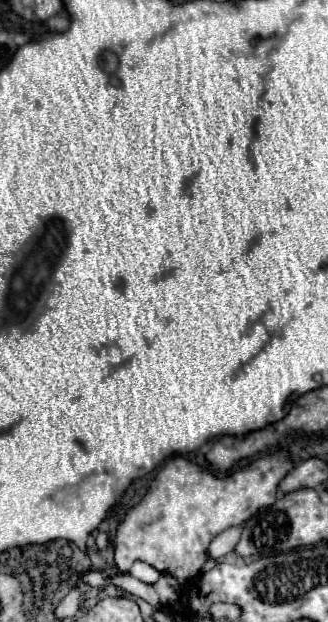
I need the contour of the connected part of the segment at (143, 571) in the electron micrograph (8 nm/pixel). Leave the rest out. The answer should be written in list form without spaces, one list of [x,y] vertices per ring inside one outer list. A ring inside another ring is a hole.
[[[137,561],[137,563],[133,563],[133,567],[131,567],[131,571],[129,571],[135,579],[139,579],[139,581],[143,581],[143,583],[157,583],[159,581],[159,577],[161,577],[161,573],[157,571],[157,569],[153,569],[151,565],[147,565],[147,563],[143,563],[143,561]]]

